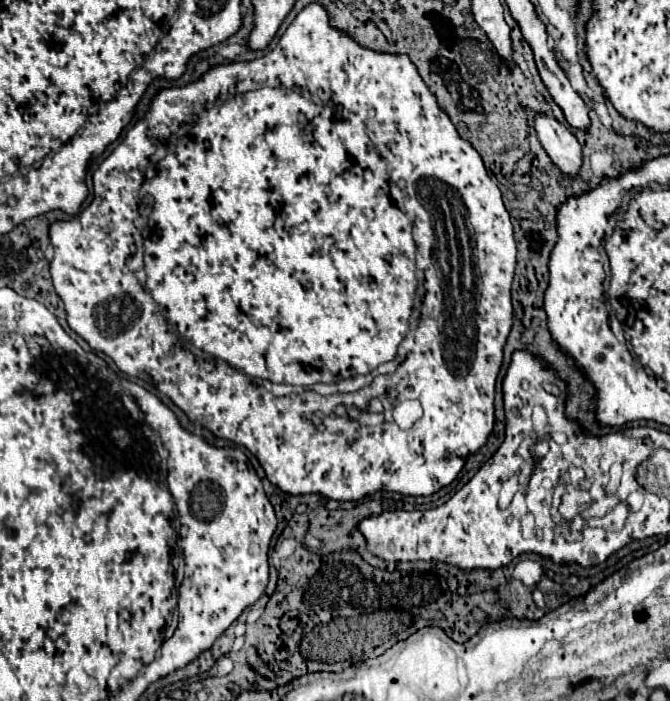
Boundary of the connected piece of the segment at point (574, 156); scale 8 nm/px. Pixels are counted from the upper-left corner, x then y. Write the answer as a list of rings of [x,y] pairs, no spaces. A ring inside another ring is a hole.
[[[537,112],[535,130],[553,164],[557,164],[557,168],[561,168],[565,174],[577,174],[581,168],[581,146],[575,134],[555,116],[545,112]]]

